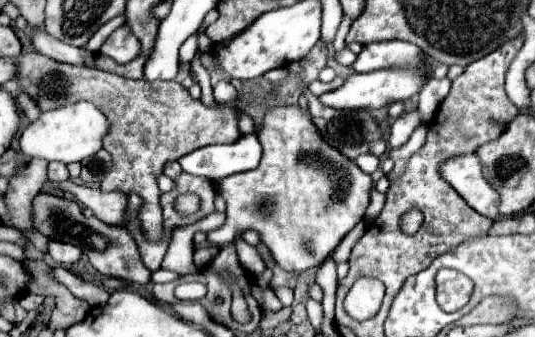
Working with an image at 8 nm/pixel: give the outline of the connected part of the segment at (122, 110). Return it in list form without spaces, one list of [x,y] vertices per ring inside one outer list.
[[[26,53],[16,59],[18,65],[18,79],[20,87],[24,93],[28,93],[42,111],[58,109],[62,105],[70,105],[76,101],[92,101],[98,105],[98,109],[108,117],[112,123],[112,129],[108,133],[108,139],[104,139],[104,149],[112,155],[112,171],[104,177],[102,181],[102,191],[122,191],[122,193],[138,193],[146,203],[142,207],[142,223],[144,231],[148,237],[156,239],[160,235],[160,189],[156,183],[156,177],[162,173],[164,165],[168,161],[178,161],[180,157],[206,147],[206,145],[216,145],[216,143],[232,143],[240,137],[238,131],[238,111],[234,107],[224,107],[224,109],[212,109],[206,107],[204,103],[196,101],[190,97],[190,93],[176,81],[134,81],[134,79],[124,79],[114,73],[106,73],[100,69],[90,69],[84,65],[68,65],[68,63],[58,63],[52,61],[40,53]]]

